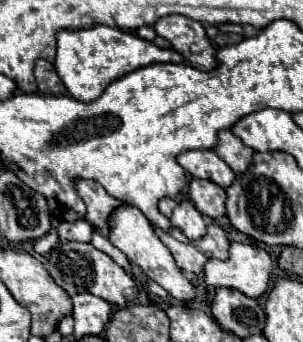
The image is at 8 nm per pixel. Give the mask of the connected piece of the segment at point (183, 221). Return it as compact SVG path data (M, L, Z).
M179 202L173 210L173 216L171 216L171 222L175 228L179 228L191 242L205 236L207 232L207 224L205 224L205 218L203 214L189 202Z

